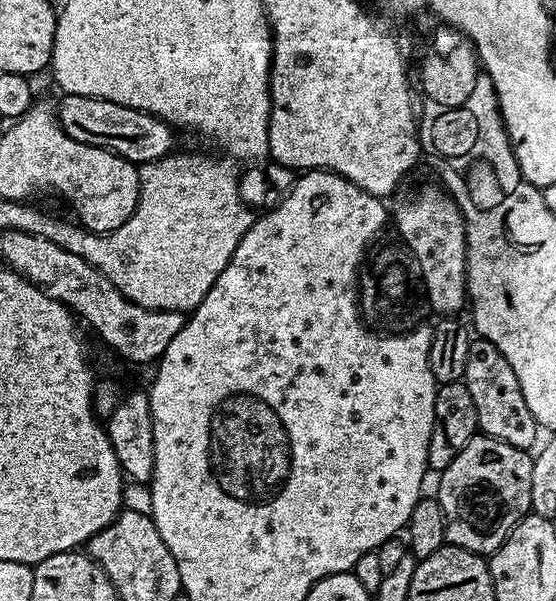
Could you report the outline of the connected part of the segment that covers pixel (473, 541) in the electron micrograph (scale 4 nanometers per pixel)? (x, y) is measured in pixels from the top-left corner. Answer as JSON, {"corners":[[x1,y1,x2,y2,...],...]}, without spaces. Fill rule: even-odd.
{"corners":[[478,434,477,438,466,445,463,453,459,453,459,457,455,457,455,461,451,461,451,465,447,465,447,469,439,475,441,484,437,487,435,498,445,514,446,540,454,547,462,547,486,557,497,551,513,526,523,516,530,514,532,468,533,461,529,451,520,451,489,435]]}

